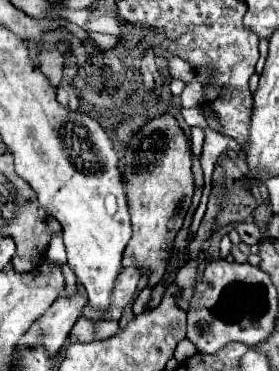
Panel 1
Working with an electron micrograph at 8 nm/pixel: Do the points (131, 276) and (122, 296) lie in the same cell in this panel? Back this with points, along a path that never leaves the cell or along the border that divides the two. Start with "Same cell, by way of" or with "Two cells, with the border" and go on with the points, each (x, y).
Same cell, by way of (129, 287)

